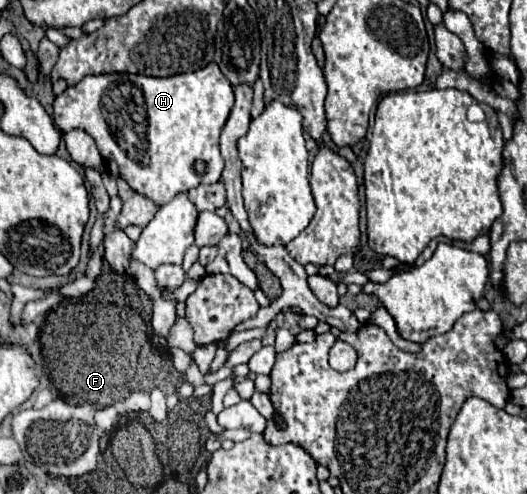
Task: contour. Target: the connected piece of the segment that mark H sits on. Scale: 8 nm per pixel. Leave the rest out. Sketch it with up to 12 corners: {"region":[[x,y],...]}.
{"region":[[217,63],[85,77],[55,99],[111,171],[165,205],[221,179]]}

